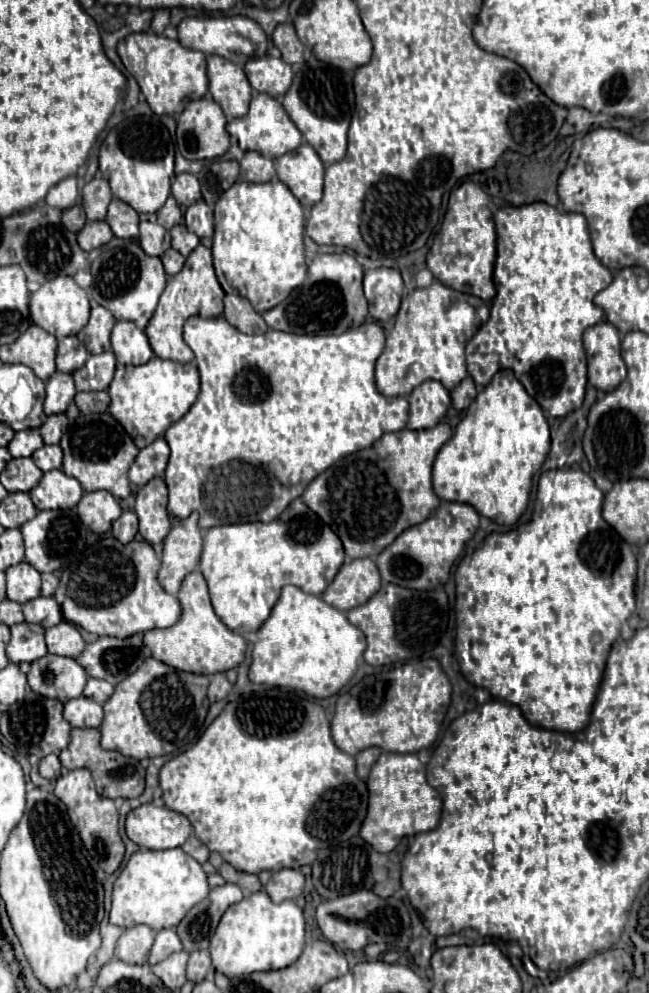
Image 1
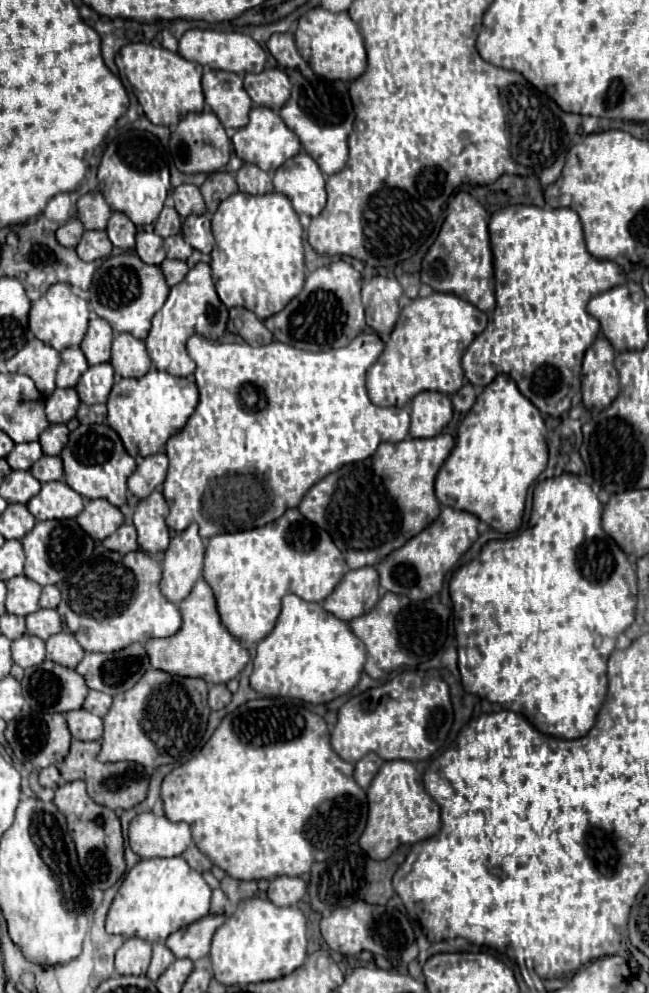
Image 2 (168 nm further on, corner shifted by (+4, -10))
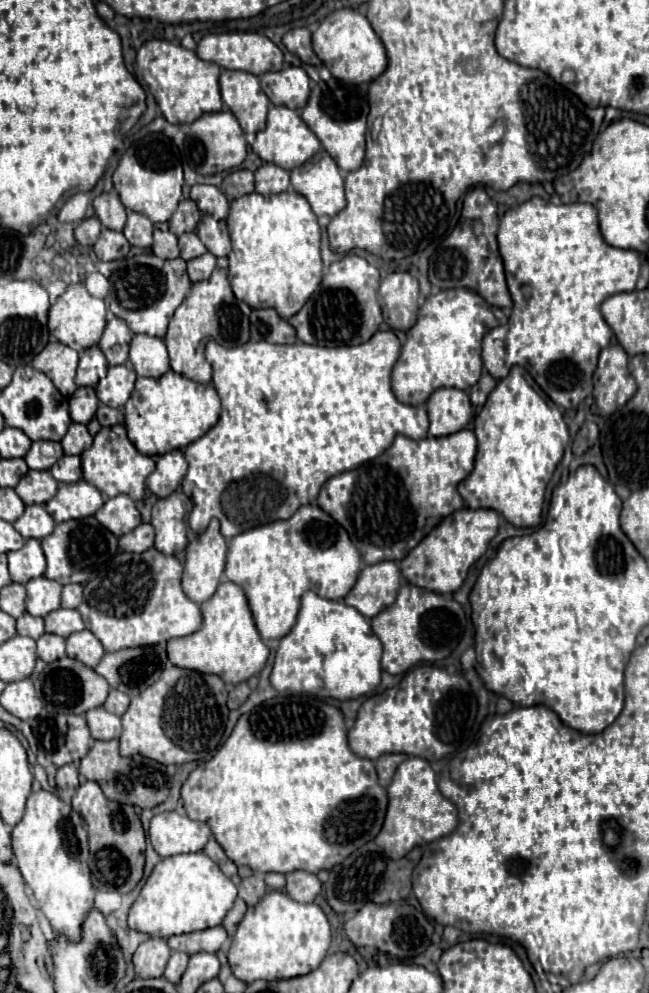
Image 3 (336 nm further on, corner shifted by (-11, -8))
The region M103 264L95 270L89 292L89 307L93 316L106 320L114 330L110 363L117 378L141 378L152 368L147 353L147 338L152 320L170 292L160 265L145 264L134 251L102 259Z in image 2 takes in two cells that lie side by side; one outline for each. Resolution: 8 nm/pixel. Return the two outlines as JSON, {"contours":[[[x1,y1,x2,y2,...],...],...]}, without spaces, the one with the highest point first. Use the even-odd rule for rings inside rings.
{"contours":[[[125,251,118,256,109,256,102,259,103,264,95,270,95,274,91,282,89,292,91,296,89,298,89,307,93,316,103,318,106,320,115,334,129,333,139,340,145,341,147,338,152,320,163,304,170,292,170,286,168,286,165,279,165,275,161,270,160,265,145,264,141,261,141,258,137,257,134,251]],[[129,333,114,335,110,363,117,378,141,378,153,366,145,341]]]}

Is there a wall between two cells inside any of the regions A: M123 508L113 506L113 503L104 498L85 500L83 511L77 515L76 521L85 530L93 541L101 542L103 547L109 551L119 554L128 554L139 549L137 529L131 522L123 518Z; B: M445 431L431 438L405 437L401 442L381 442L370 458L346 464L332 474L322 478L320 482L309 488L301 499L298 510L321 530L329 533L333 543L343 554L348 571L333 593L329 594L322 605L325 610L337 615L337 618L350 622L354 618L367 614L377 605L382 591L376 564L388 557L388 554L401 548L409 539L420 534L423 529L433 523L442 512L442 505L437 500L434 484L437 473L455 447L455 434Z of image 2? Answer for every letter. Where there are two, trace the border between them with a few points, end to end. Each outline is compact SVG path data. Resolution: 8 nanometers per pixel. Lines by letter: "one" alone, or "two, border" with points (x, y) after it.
A: two, border (125, 520), (118, 528), (100, 541)
B: two, border (375, 567), (365, 565), (360, 568), (348, 569)

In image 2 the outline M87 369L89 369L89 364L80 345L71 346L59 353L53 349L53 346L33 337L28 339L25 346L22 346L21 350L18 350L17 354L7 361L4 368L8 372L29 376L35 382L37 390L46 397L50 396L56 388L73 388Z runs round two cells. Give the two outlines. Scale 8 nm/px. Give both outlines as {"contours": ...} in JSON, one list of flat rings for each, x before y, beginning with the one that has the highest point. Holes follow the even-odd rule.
{"contours":[[[31,337,25,346,7,361,4,370,29,376,35,382,37,390,48,397,56,389,59,363,59,351]],[[80,345,71,346,60,352,60,363,56,374,56,388,73,388,89,364]]]}

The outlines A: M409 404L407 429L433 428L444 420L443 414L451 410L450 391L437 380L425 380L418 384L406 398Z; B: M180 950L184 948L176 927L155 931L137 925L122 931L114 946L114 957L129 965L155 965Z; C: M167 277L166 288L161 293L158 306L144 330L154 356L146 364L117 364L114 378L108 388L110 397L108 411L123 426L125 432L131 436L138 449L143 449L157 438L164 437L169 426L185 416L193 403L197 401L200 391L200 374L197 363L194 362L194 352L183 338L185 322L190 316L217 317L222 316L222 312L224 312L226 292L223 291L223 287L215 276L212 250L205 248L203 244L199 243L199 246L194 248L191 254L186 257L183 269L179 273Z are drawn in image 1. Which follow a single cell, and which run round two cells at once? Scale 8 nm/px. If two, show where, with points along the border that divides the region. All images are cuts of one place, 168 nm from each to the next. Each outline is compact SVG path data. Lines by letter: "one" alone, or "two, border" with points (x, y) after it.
A: one
B: two, border (156, 931), (149, 951), (148, 962)
C: two, border (154, 355), (179, 362), (193, 361)

